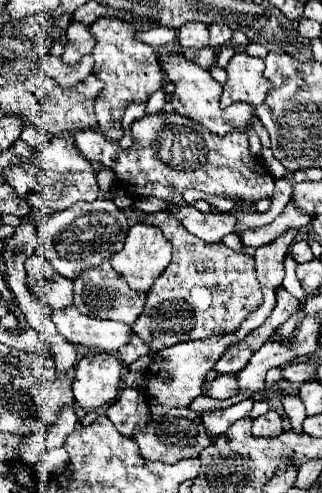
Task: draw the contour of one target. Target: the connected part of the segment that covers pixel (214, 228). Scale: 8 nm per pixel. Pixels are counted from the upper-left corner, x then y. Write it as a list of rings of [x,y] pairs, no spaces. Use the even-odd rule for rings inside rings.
[[[172,203],[168,205],[168,211],[190,229],[190,233],[208,243],[218,243],[226,233],[236,233],[238,219],[234,213],[200,213],[192,205],[176,207]]]

